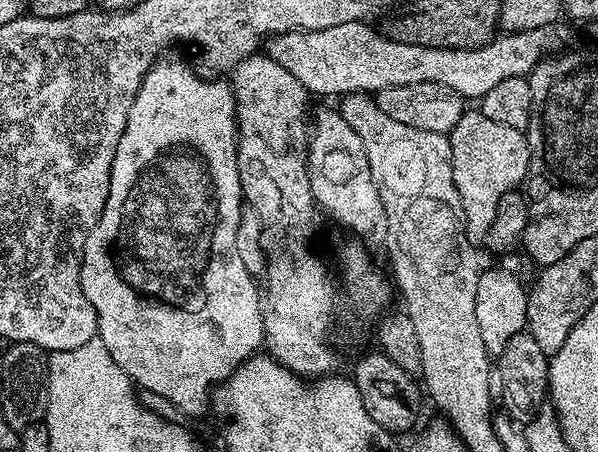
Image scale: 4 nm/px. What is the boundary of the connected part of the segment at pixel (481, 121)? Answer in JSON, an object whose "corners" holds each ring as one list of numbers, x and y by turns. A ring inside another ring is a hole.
{"corners":[[464,111,449,136,453,155,453,183,457,183,457,195,461,195,461,207,465,211,465,235,469,235,469,243,483,247,487,244,489,227,497,215,501,195,516,192,526,182,529,167,527,135,517,127,496,123,484,113]]}

